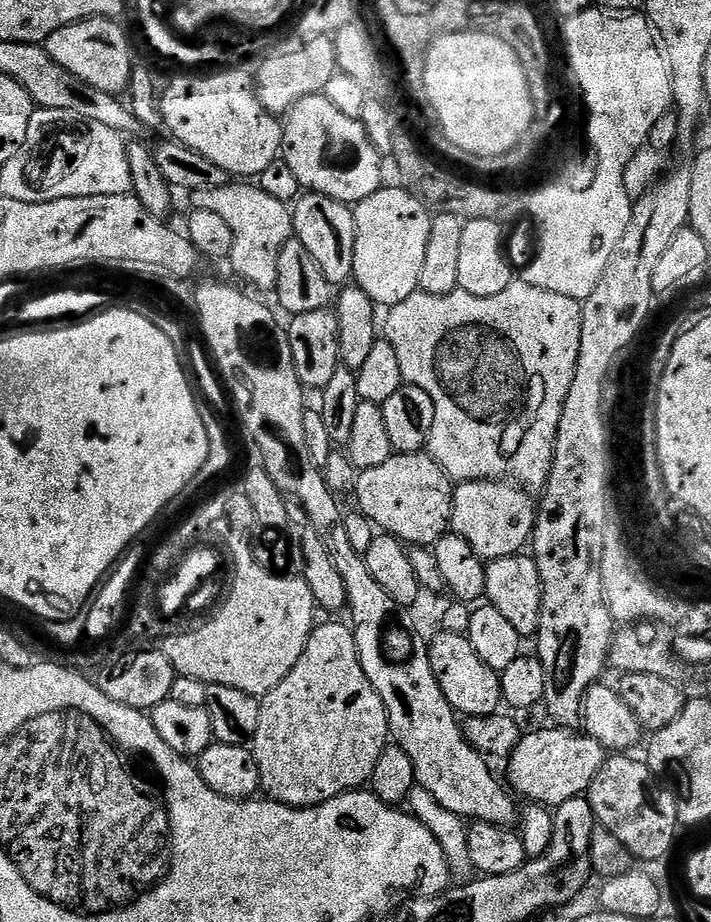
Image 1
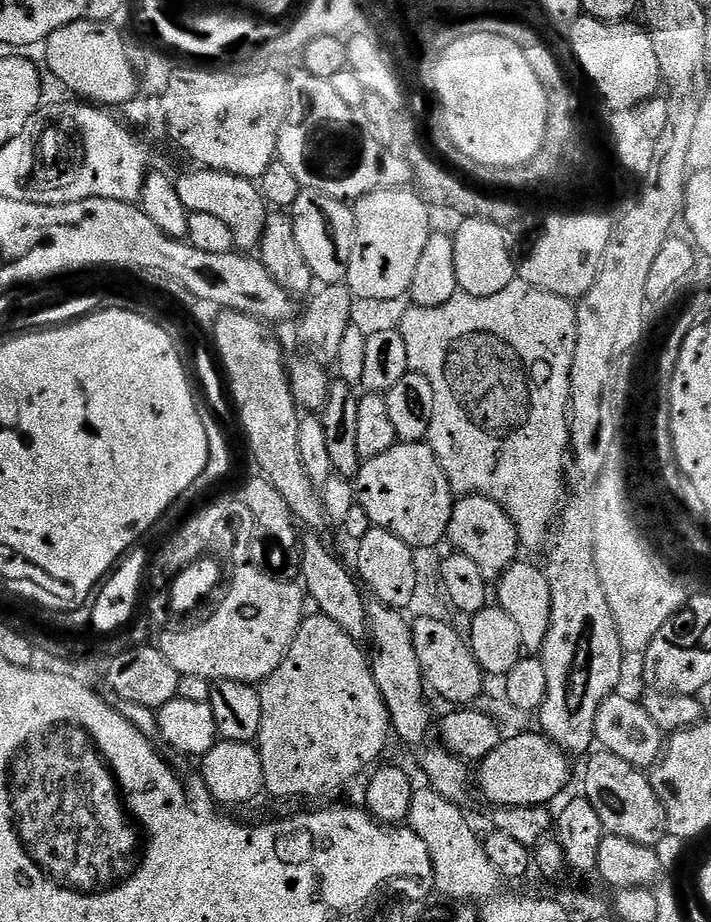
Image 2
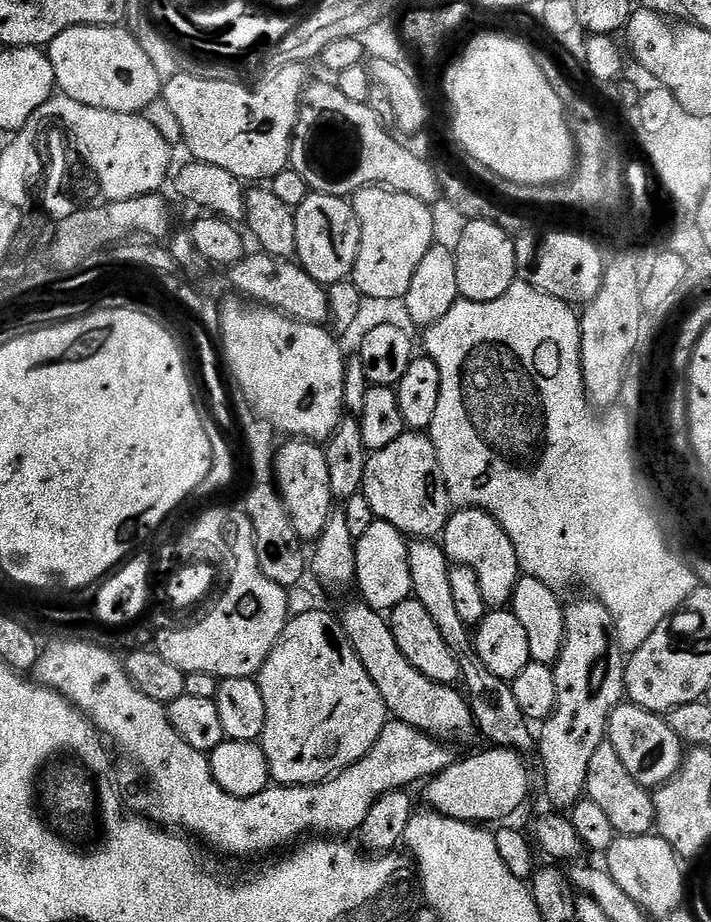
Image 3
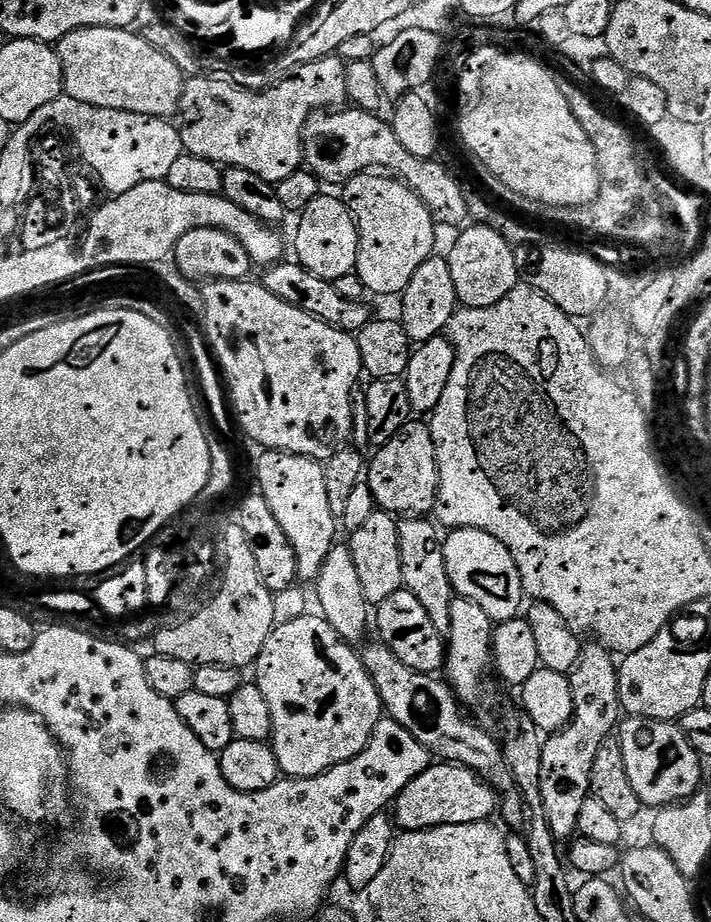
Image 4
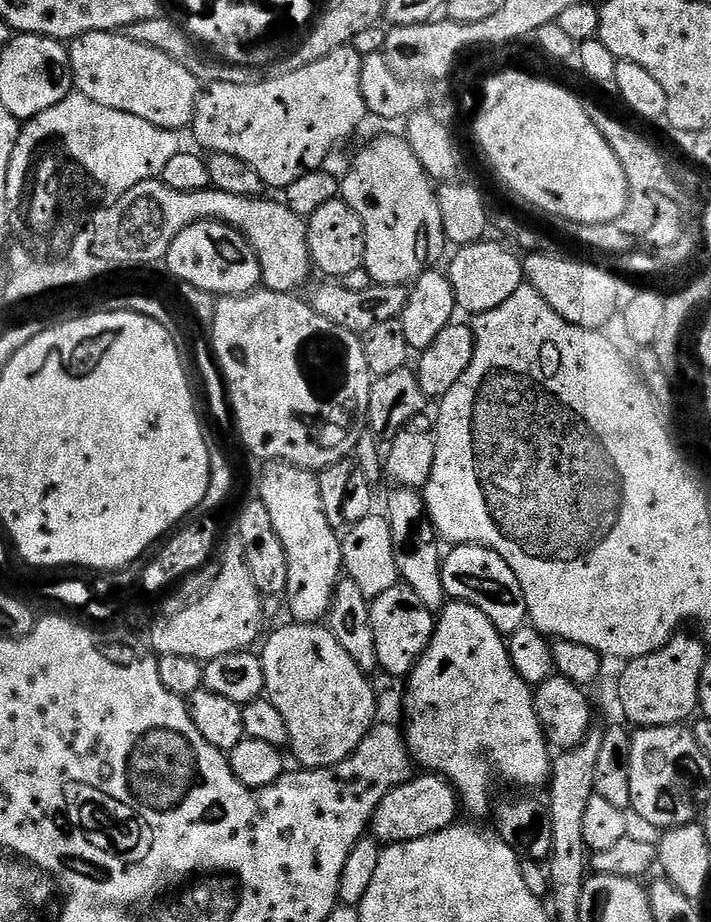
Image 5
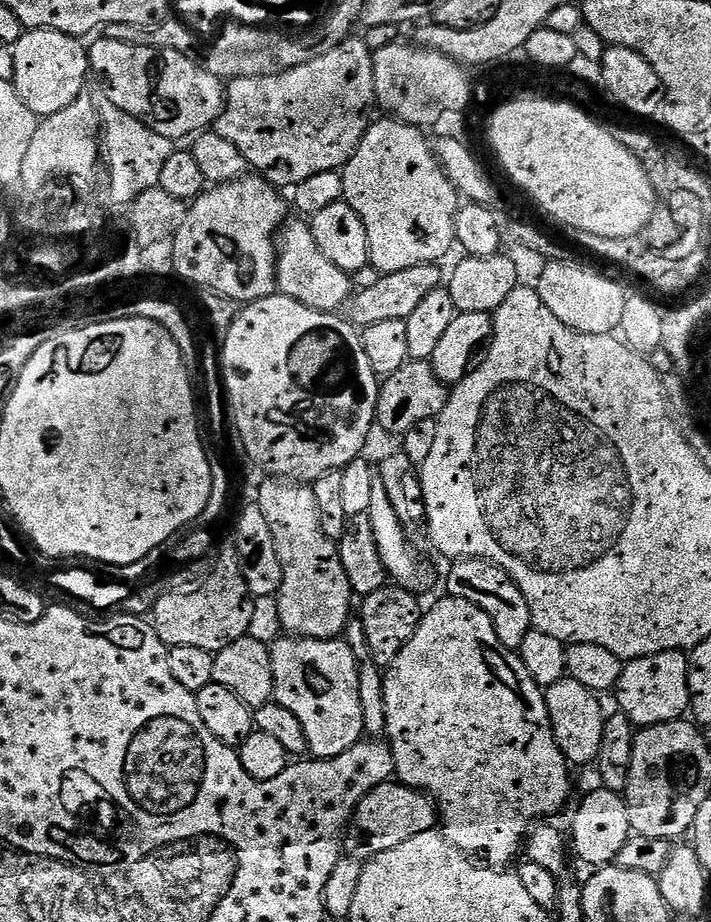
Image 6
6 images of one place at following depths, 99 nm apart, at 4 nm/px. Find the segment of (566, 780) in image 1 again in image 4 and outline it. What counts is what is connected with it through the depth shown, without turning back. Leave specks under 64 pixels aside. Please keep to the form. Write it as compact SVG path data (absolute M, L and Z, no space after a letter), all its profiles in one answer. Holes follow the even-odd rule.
M436 762L428 767L425 772L418 774L406 790L402 790L394 801L394 824L397 829L406 832L421 832L427 828L437 828L438 826L462 826L463 824L478 824L489 819L491 812L495 813L498 808L498 793L487 780L471 772L468 768L463 768L460 764L450 764L447 762Z

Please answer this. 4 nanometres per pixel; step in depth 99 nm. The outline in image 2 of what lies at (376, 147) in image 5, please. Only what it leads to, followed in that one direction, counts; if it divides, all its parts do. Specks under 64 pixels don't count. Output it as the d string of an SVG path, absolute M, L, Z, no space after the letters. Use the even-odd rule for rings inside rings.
M383 188L355 201L356 249L346 283L356 300L398 299L409 295L414 270L418 270L426 242L434 231L428 217L429 205L413 192L403 188Z

